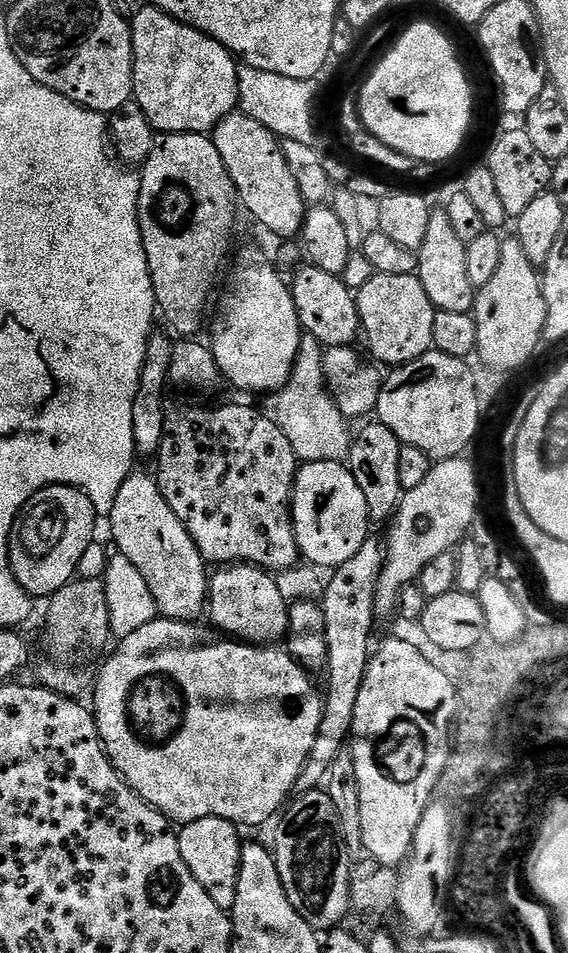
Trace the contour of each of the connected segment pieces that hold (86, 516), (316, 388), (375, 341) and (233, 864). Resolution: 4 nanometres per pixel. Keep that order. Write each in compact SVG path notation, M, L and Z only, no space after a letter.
M51 484L26 502L8 539L8 561L14 578L27 590L29 596L51 598L55 592L62 590L62 586L77 579L79 572L76 571L96 536L96 508L97 505L81 488L73 488L71 484Z
M301 335L298 358L294 362L290 378L274 396L276 425L282 434L286 434L286 438L290 438L290 446L294 446L294 454L300 462L344 462L348 459L348 451L352 449L354 432L353 429L348 429L350 420L337 406L324 376L325 351L318 338Z
M376 275L370 278L370 282L366 282L366 286L358 289L355 298L362 336L368 339L373 361L381 365L399 366L416 360L432 348L437 310L430 298L426 298L426 290L422 290L419 275Z
M202 818L198 822L190 822L179 829L182 862L190 866L190 874L198 878L198 886L210 894L214 906L230 910L234 906L234 898L238 894L238 870L240 869L241 829L222 818Z

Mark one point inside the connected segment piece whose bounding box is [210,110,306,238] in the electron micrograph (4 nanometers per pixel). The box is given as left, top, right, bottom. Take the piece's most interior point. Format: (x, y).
(254, 157)

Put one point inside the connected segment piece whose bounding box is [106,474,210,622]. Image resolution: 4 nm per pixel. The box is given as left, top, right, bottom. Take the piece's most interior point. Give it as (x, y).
(145, 530)

